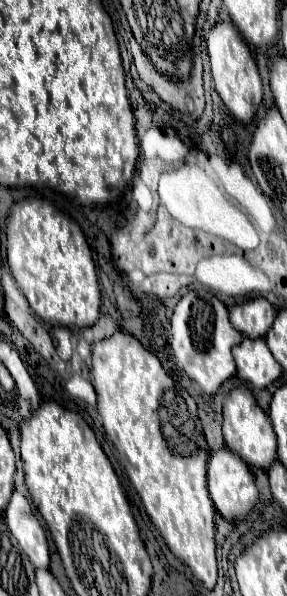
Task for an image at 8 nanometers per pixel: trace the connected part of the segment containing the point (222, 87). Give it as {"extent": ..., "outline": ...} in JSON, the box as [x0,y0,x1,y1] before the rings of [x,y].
{"extent":[206,18,262,122],"outline":[[[228,18],[218,20],[210,28],[206,42],[208,42],[208,56],[210,56],[216,92],[220,94],[226,108],[240,122],[250,122],[254,118],[258,104],[262,102],[260,74],[258,74],[258,98],[256,98],[256,62],[254,62],[254,56],[250,52],[250,46],[244,42],[244,38],[240,38],[240,34],[236,34],[236,28],[232,26],[232,20],[228,20]]]}

